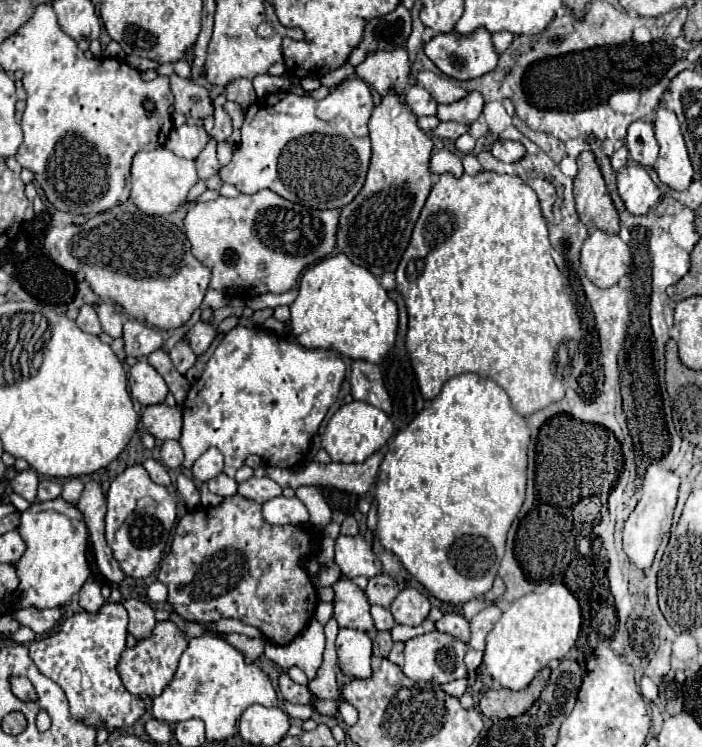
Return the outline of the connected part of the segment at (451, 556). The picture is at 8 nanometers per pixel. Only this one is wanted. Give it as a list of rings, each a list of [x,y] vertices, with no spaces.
[[[466,373],[452,377],[432,405],[388,443],[374,486],[378,539],[438,601],[462,605],[492,589],[506,533],[524,503],[528,441],[526,419],[512,409],[506,391],[488,377]]]

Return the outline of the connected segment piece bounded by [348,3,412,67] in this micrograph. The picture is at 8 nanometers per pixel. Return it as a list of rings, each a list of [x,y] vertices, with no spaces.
[[[400,3],[392,13],[368,21],[368,25],[364,27],[364,37],[360,45],[350,53],[348,63],[356,67],[368,57],[368,53],[404,47],[410,33],[412,33],[412,15]]]

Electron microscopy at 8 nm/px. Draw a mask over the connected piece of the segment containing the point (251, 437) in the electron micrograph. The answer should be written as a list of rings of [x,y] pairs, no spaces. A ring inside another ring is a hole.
[[[242,325],[234,327],[234,329],[232,329],[230,333],[226,333],[224,339],[218,343],[218,347],[214,349],[212,357],[208,359],[208,363],[206,363],[206,367],[204,367],[204,373],[200,375],[200,379],[198,379],[196,383],[192,383],[192,387],[190,387],[190,391],[188,391],[188,397],[186,397],[186,401],[184,401],[184,427],[182,427],[182,435],[180,435],[180,439],[178,439],[182,451],[184,451],[184,463],[182,463],[182,467],[190,467],[208,447],[218,447],[218,449],[222,451],[224,461],[226,461],[226,463],[224,463],[224,473],[226,473],[228,477],[234,477],[234,473],[244,465],[246,457],[252,455],[252,453],[258,455],[258,457],[262,457],[262,461],[264,461],[266,465],[270,465],[270,467],[292,469],[292,467],[300,465],[300,463],[304,461],[308,449],[310,449],[312,437],[318,433],[320,423],[324,421],[328,409],[330,409],[332,403],[336,401],[336,395],[338,395],[338,391],[340,391],[340,385],[342,385],[342,381],[344,381],[344,377],[346,377],[346,369],[348,369],[348,367],[346,367],[344,359],[342,359],[338,353],[334,353],[334,351],[326,351],[326,349],[304,349],[302,345],[290,343],[288,339],[278,337],[276,333],[272,333],[272,331],[268,331],[268,329],[262,329],[262,327],[242,327]]]

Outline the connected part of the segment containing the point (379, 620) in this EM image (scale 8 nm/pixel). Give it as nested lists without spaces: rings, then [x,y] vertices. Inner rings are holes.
[[[372,605],[370,611],[372,611],[372,619],[374,619],[374,625],[376,625],[376,631],[390,631],[390,629],[396,625],[390,609]]]

